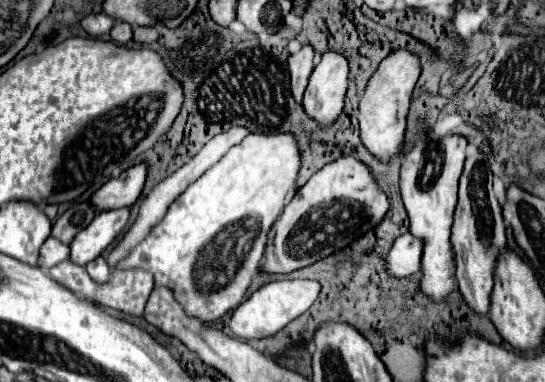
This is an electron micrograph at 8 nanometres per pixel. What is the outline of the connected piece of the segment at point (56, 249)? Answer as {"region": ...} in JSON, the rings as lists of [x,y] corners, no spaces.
{"region":[[[48,237],[48,239],[44,241],[44,245],[40,247],[38,265],[40,265],[42,269],[50,269],[50,267],[66,261],[66,259],[68,259],[68,253],[70,253],[70,251],[68,251],[68,245],[62,245],[62,243],[58,243],[54,237]]]}

